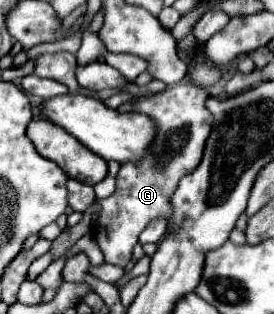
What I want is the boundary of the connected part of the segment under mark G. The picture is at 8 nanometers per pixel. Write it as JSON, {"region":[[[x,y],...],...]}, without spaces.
{"region":[[[174,84],[172,88],[166,88],[164,92],[150,98],[140,98],[134,104],[134,110],[154,118],[158,124],[158,134],[142,164],[122,164],[116,176],[116,192],[106,200],[98,200],[102,212],[98,226],[94,228],[94,238],[108,264],[126,266],[131,260],[140,232],[152,220],[168,220],[172,216],[170,196],[174,194],[174,188],[178,188],[180,178],[200,164],[206,140],[210,136],[212,116],[204,106],[206,98],[208,92],[204,88],[198,88],[194,84]]]}

